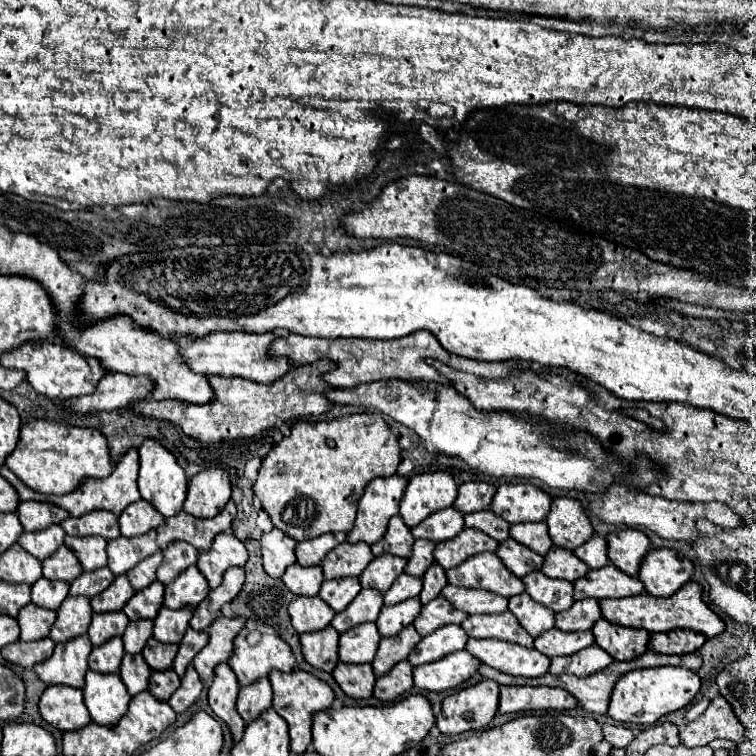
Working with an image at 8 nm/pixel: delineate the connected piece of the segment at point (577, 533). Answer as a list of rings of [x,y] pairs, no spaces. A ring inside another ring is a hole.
[[[557,496],[551,502],[551,512],[545,518],[549,536],[555,546],[575,550],[593,536],[593,526],[585,516],[581,502],[567,496]]]

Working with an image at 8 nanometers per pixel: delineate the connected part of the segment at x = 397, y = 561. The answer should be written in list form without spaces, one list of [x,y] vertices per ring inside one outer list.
[[[391,554],[379,556],[359,576],[361,586],[373,588],[379,592],[387,592],[391,588],[391,584],[395,582],[395,578],[403,572],[405,564],[407,564],[407,560],[399,558],[399,556],[391,556]]]

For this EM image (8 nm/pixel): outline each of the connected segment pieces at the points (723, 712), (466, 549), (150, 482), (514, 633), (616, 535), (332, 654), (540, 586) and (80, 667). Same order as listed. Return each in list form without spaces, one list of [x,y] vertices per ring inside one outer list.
[[[719,694],[711,700],[709,708],[693,722],[679,728],[683,746],[707,746],[715,738],[725,738],[741,744],[745,740],[745,728],[733,714],[729,702]]]
[[[465,528],[463,532],[459,532],[455,538],[451,540],[443,540],[435,546],[435,562],[441,564],[445,570],[453,568],[455,564],[465,562],[467,558],[471,558],[473,554],[479,552],[495,552],[499,546],[497,540],[493,540],[491,536],[487,536],[485,532],[473,530],[473,528]]]
[[[145,440],[143,446],[139,448],[139,456],[141,456],[141,470],[139,470],[141,496],[149,504],[153,504],[165,518],[171,518],[177,512],[181,512],[185,496],[187,496],[187,476],[183,468],[177,464],[175,456],[155,440]]]
[[[507,610],[503,614],[475,614],[469,616],[461,628],[471,638],[497,638],[521,646],[533,646],[533,638],[521,628],[517,618]]]
[[[625,528],[607,534],[605,540],[611,564],[629,576],[637,576],[639,564],[649,550],[649,538],[641,530]]]
[[[327,626],[317,632],[301,634],[299,640],[301,640],[301,652],[311,666],[315,666],[323,672],[331,672],[337,666],[337,662],[339,662],[339,654],[337,654],[339,634],[335,628]]]
[[[533,572],[521,578],[525,592],[543,606],[549,606],[553,612],[567,610],[573,604],[573,584],[565,580],[547,578],[543,572]]]
[[[87,634],[77,636],[65,644],[57,644],[49,660],[37,664],[33,670],[45,684],[63,684],[73,688],[85,686],[87,656],[93,644]]]

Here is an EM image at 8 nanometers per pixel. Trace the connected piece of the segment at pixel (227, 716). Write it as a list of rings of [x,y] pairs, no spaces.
[[[219,664],[215,668],[215,678],[209,688],[209,706],[229,726],[233,734],[233,744],[241,740],[243,728],[245,728],[245,722],[235,708],[237,692],[239,692],[239,682],[233,670],[227,664]]]

